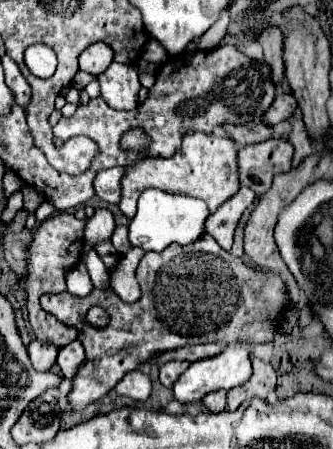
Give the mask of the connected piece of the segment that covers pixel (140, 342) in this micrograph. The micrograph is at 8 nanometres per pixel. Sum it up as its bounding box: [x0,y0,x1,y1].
[40,235,286,409]

